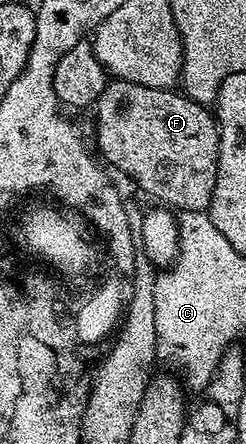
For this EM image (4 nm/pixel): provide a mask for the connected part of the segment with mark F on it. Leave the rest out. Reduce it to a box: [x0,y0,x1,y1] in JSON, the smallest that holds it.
[94,78,220,211]

